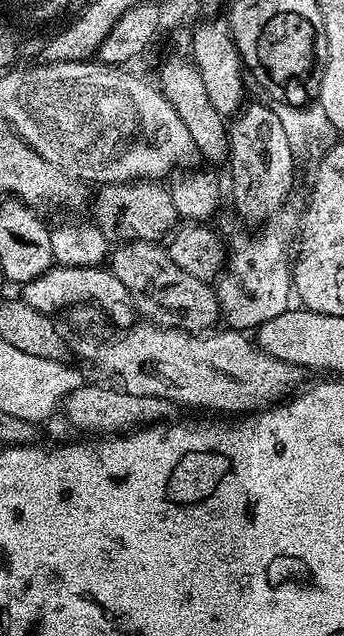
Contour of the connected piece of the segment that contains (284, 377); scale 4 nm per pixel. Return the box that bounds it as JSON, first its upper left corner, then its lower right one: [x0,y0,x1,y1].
[96,324,306,412]

